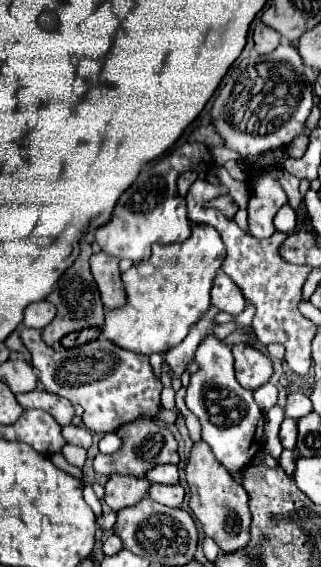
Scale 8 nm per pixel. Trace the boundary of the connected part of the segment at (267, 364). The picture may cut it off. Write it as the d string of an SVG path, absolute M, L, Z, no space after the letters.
M236 343L232 347L236 379L244 389L258 389L272 377L272 361L252 345Z

